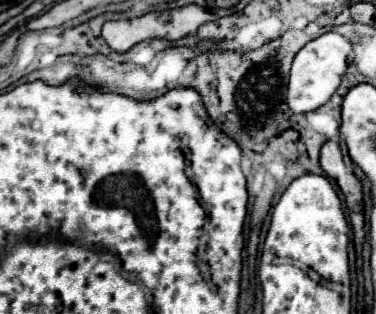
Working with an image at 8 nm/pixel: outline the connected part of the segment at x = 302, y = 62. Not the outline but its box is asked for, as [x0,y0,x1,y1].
[287,33,351,113]

